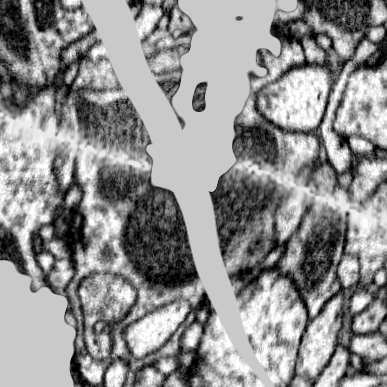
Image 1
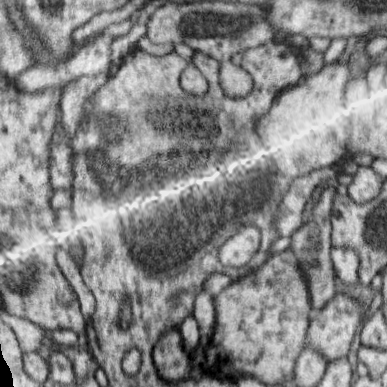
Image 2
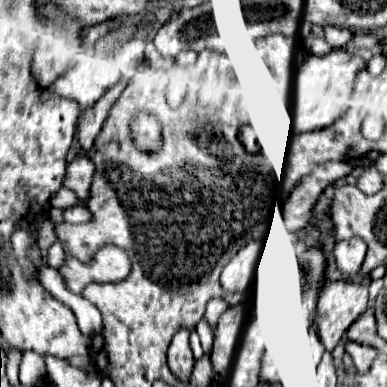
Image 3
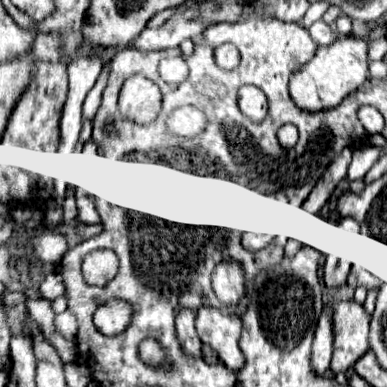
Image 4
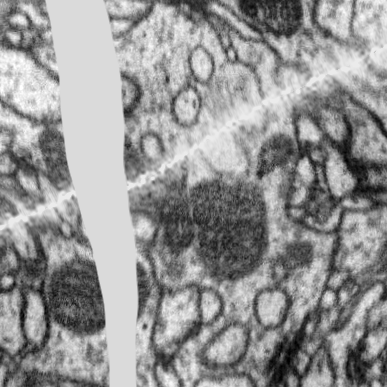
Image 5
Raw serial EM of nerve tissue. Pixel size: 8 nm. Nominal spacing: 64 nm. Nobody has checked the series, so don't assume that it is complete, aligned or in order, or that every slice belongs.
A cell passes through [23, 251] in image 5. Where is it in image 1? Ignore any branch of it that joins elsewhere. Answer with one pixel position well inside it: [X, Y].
[348, 269]

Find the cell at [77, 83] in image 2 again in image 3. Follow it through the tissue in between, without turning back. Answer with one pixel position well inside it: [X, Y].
[93, 120]

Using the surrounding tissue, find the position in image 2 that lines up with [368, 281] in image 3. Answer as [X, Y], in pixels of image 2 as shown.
[370, 288]

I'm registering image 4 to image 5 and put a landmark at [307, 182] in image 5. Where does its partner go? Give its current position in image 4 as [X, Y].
[88, 199]

